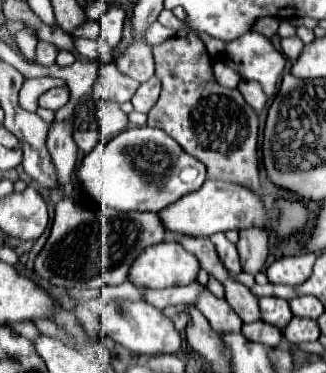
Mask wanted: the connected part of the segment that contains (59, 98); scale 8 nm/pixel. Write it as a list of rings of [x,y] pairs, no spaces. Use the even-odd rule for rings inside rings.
[[[51,88],[39,98],[41,108],[51,108],[51,106],[63,106],[69,100],[69,90],[67,88]]]

